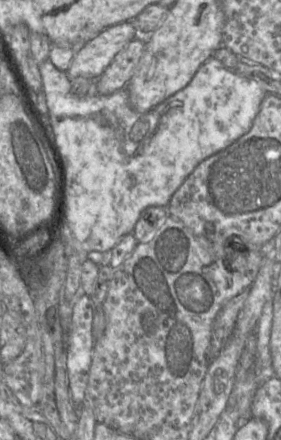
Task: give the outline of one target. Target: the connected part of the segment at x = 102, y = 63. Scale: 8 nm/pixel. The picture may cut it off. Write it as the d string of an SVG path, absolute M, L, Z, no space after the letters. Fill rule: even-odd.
M123 22L104 29L97 37L76 49L74 58L66 74L70 79L74 79L78 76L99 78L113 61L114 57L124 49L130 41L138 36L139 32L131 22Z

